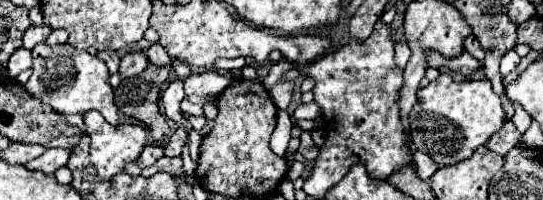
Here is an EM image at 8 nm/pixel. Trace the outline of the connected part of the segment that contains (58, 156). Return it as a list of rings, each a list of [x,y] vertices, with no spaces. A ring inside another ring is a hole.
[[[48,148],[40,158],[28,162],[26,168],[38,170],[38,172],[44,172],[44,174],[54,174],[58,168],[68,164],[68,158],[70,158],[70,150],[66,150],[66,148]]]

